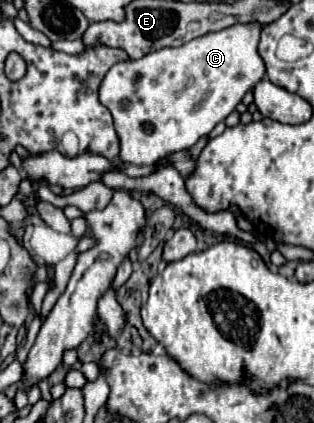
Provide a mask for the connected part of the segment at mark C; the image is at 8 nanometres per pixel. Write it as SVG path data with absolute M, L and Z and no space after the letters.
M257 22L233 24L221 32L209 32L177 48L169 46L149 52L139 60L117 62L101 80L99 100L111 110L115 120L115 130L121 142L119 160L151 166L171 152L191 148L201 136L207 136L219 122L223 122L243 96L265 76L265 64L257 52L261 28L263 26Z

